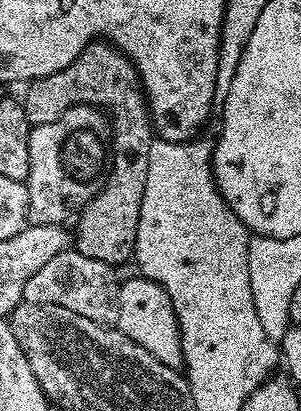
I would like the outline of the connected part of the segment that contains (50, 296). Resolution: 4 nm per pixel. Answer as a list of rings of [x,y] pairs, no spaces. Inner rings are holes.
[[[67,249],[56,253],[52,261],[47,261],[28,277],[28,285],[24,285],[23,300],[36,305],[60,305],[60,309],[72,309],[72,313],[80,313],[80,317],[88,317],[88,321],[96,321],[103,325],[114,325],[117,321],[119,277],[115,268],[104,261],[95,261],[92,257],[84,257],[84,253]]]

